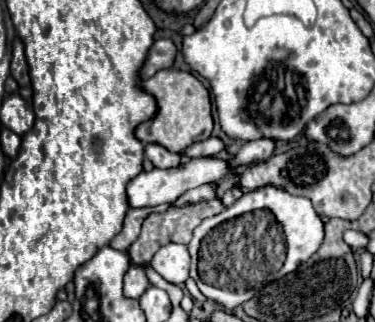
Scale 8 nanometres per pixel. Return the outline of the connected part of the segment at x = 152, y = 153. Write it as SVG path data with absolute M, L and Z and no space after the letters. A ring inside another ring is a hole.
M147 144L145 146L145 156L155 164L155 168L173 168L181 164L181 156L169 152L161 144Z

